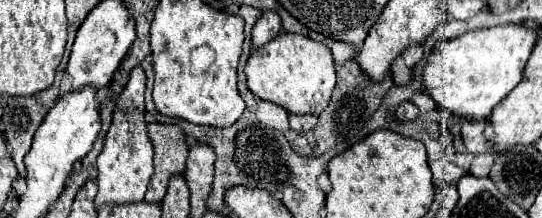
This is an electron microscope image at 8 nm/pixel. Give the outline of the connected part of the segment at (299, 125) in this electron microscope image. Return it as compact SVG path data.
M290 115L290 129L298 131L298 133L310 131L316 123L318 123L316 115Z

